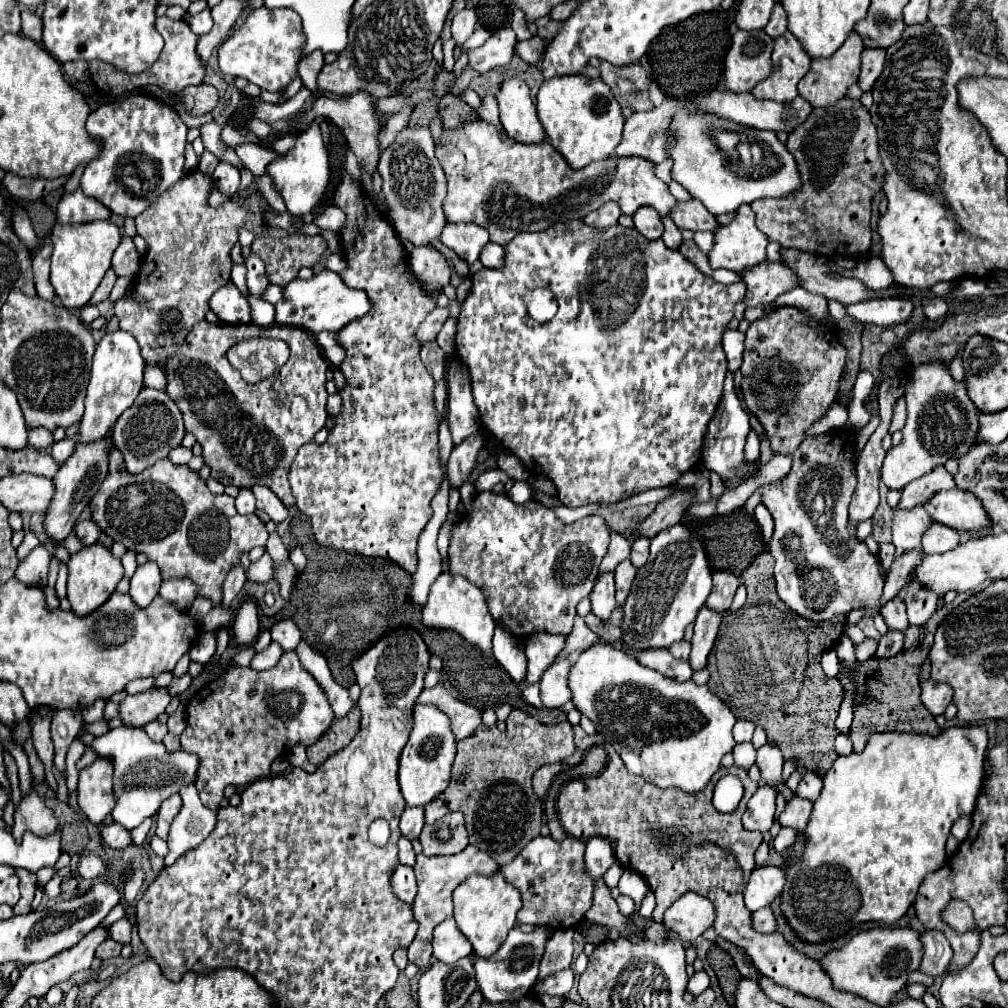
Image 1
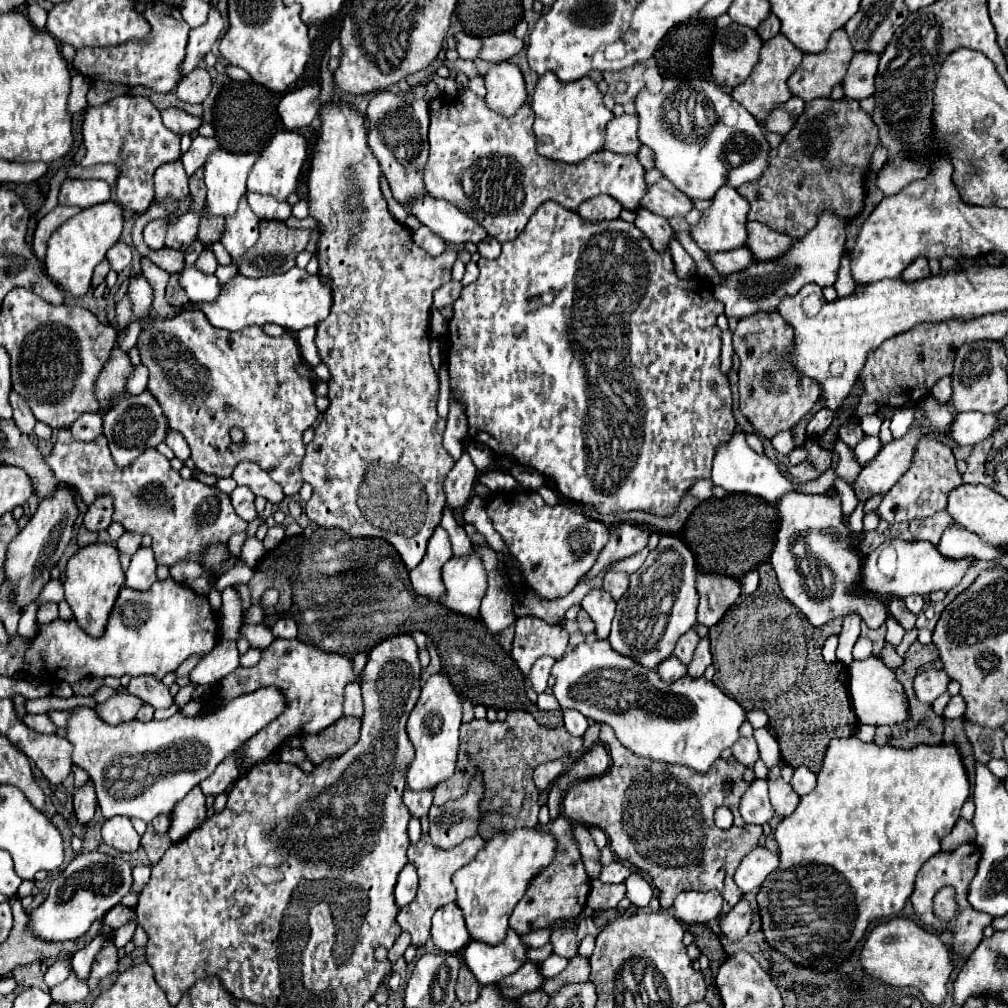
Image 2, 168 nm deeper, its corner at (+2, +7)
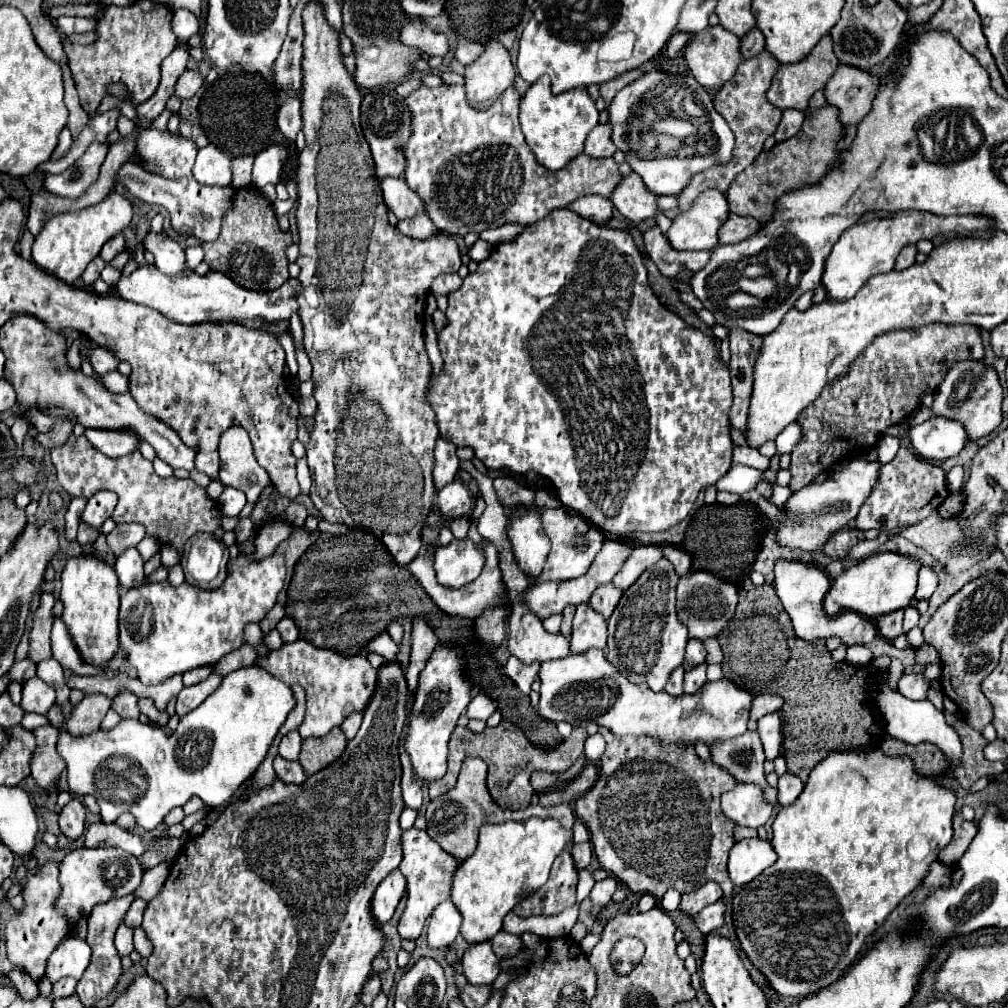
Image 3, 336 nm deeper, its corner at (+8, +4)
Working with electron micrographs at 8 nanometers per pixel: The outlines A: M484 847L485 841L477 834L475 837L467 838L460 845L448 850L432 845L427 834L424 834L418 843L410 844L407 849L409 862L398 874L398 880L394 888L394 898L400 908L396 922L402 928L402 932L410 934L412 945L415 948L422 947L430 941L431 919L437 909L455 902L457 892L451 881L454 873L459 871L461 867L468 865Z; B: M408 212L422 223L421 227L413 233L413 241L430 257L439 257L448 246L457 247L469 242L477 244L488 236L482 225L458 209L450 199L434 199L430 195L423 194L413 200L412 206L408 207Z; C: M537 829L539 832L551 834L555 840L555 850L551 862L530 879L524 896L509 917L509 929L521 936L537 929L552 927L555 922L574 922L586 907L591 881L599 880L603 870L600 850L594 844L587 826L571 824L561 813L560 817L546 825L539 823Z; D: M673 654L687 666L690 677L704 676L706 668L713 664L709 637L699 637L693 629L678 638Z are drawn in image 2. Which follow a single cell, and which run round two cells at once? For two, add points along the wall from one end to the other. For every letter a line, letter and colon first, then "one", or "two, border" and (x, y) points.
A: two, border (409, 862), (416, 870), (418, 886), (414, 897), (400, 908)
B: two, border (422, 224), (435, 234), (448, 245)
C: two, border (571, 824), (570, 829), (573, 832), (581, 855), (583, 869), (591, 880)
D: two, border (700, 637), (695, 644), (691, 661), (687, 666)

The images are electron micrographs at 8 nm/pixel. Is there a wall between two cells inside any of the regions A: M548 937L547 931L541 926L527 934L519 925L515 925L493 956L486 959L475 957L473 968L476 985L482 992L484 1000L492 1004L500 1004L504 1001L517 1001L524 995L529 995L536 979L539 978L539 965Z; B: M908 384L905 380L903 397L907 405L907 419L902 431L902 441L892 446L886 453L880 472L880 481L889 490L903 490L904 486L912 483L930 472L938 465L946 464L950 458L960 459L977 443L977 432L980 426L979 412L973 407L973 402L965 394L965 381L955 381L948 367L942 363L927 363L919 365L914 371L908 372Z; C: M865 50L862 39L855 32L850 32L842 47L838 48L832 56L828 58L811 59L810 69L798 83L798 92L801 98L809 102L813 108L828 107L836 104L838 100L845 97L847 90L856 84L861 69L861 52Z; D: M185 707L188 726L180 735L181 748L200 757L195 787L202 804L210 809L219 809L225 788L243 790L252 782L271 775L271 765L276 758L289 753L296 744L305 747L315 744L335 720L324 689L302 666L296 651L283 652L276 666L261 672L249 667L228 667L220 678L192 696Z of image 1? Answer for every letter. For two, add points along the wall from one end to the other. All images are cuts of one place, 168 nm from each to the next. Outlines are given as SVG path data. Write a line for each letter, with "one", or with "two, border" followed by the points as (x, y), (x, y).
A: one
B: one
C: one
D: one

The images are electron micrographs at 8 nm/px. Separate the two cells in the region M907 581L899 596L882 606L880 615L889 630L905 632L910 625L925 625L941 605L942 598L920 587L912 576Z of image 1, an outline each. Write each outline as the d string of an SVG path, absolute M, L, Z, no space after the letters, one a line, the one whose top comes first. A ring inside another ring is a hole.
M912 576L907 580L906 586L899 593L899 597L906 603L907 615L910 625L922 626L932 617L937 607L941 605L942 598L933 595L932 591L928 591L920 584L914 582Z
M902 597L892 598L892 600L883 604L880 615L884 617L889 630L905 632L910 626L907 606Z

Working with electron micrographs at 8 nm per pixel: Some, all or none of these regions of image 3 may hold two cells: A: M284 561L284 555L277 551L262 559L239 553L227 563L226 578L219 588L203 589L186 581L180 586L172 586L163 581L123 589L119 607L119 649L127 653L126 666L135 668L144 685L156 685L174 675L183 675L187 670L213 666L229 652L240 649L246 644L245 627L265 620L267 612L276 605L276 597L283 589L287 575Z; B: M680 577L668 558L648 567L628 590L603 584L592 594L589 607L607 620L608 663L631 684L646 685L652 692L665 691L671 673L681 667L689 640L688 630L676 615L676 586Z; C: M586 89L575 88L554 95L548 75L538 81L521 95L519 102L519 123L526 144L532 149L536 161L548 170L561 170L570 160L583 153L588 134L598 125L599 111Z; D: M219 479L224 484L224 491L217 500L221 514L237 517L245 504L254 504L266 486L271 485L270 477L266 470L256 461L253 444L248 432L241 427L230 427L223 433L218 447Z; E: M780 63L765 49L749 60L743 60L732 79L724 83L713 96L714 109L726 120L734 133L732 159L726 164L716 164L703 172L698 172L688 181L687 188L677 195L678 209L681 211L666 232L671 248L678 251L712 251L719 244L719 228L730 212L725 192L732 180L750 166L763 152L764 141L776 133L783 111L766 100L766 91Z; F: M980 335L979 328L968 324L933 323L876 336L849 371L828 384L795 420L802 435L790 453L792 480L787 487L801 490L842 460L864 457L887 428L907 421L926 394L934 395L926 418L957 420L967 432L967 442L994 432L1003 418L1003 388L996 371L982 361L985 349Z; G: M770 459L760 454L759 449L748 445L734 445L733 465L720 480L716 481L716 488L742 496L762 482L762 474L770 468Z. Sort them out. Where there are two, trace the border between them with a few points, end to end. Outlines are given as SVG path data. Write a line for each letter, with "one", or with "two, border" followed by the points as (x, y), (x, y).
A: one
B: two, border (623, 591), (615, 606), (608, 620)
C: one
D: two, border (225, 487), (227, 485), (237, 487), (244, 494), (247, 501)
E: two, border (724, 193), (714, 188), (704, 189), (687, 209), (681, 211)
F: two, border (981, 361), (961, 360), (956, 362), (947, 371), (934, 393)
G: two, border (733, 464), (742, 463), (763, 472)

